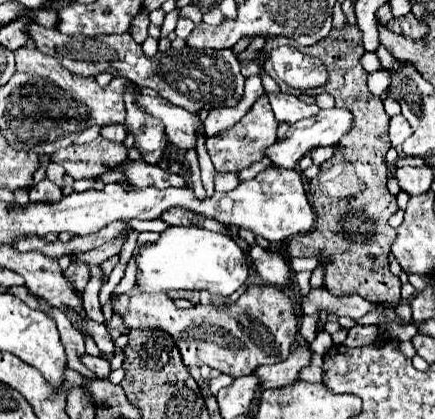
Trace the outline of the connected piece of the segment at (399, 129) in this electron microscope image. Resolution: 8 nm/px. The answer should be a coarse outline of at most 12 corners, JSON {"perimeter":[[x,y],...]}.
{"perimeter":[[403,115],[391,117],[389,139],[393,147],[411,135]]}

